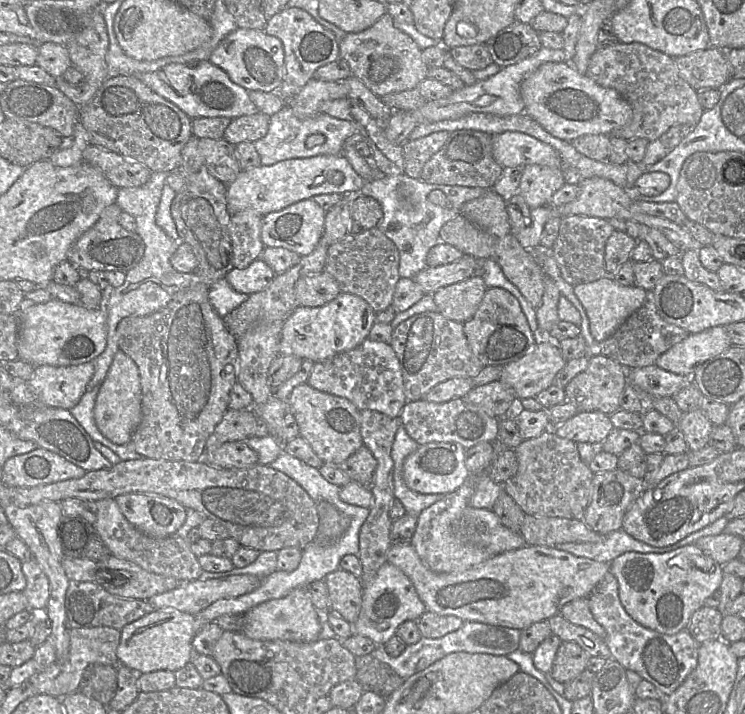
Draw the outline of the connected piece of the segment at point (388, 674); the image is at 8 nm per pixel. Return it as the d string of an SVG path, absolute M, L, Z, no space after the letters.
M374 654L356 657L355 665L355 679L364 691L371 691L387 698L404 683L404 679L392 667L380 661Z

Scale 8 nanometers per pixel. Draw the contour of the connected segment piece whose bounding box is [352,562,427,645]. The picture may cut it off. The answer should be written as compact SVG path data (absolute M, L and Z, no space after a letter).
M386 562L379 568L374 580L364 587L362 606L352 627L354 633L370 638L376 645L384 645L390 638L395 636L396 630L402 623L417 621L426 611L427 607L420 599L409 577L395 565Z

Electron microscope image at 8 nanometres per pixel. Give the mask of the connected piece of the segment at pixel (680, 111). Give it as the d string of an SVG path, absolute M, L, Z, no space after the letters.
M617 43L597 49L592 55L586 75L605 88L615 89L631 106L630 122L611 136L627 141L643 138L659 139L671 126L697 125L704 111L698 92L678 74L674 58L642 43Z

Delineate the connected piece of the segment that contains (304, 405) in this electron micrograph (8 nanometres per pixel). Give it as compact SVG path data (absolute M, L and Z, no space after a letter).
M303 383L293 389L287 404L288 411L298 423L299 435L311 445L324 464L339 465L363 445L360 410L348 399Z

